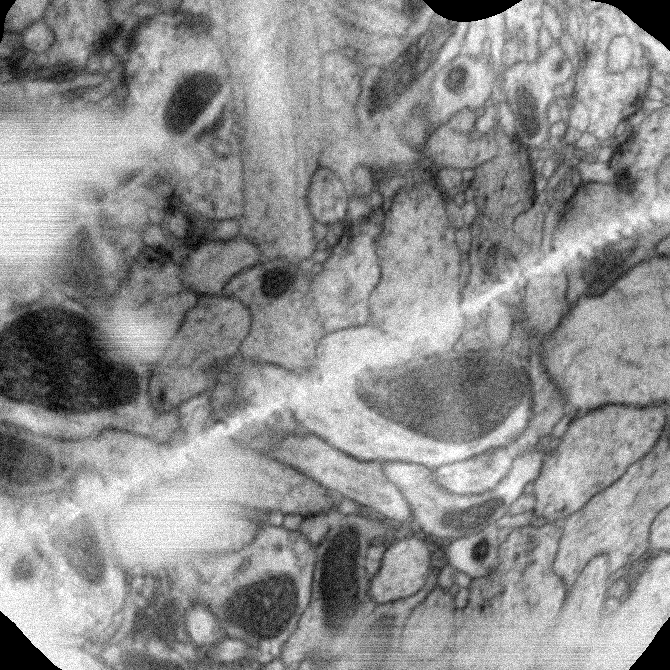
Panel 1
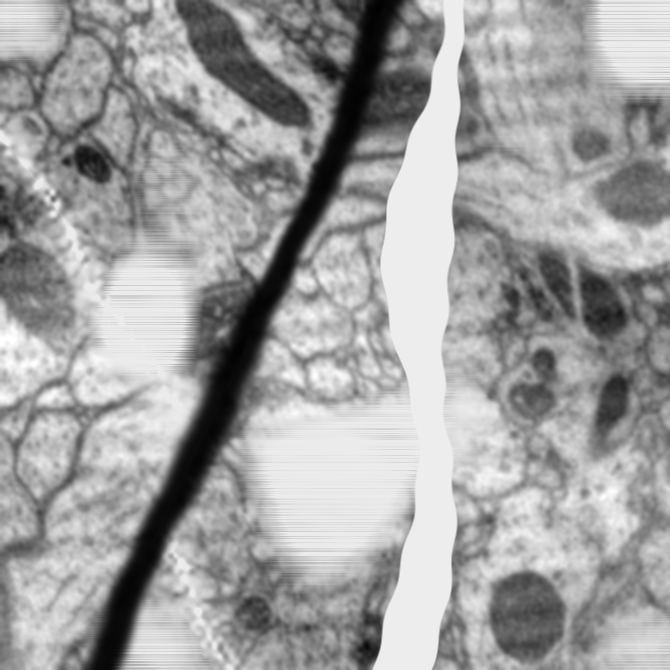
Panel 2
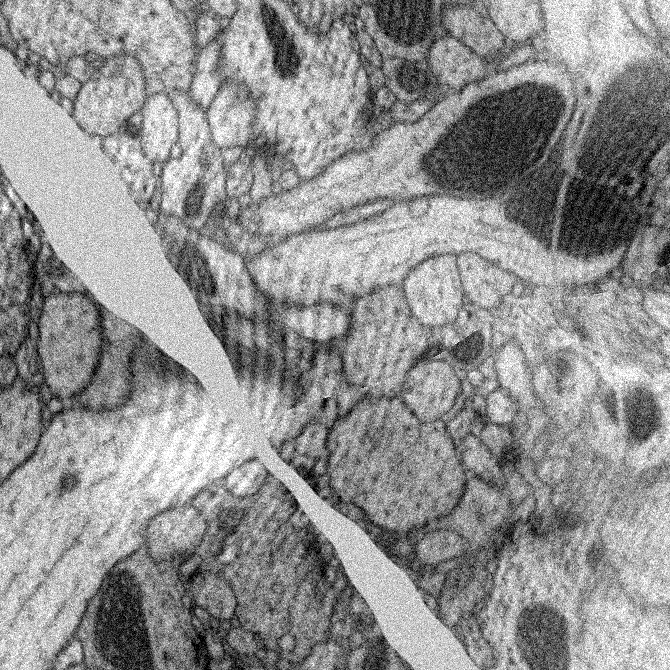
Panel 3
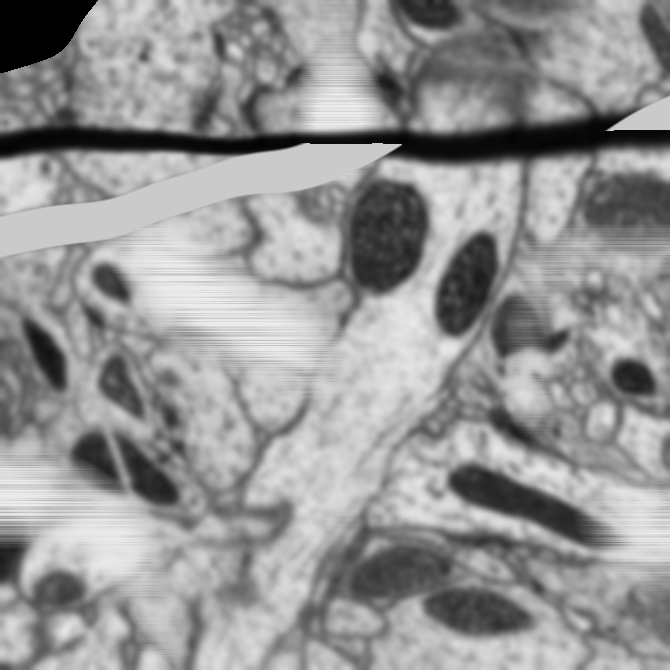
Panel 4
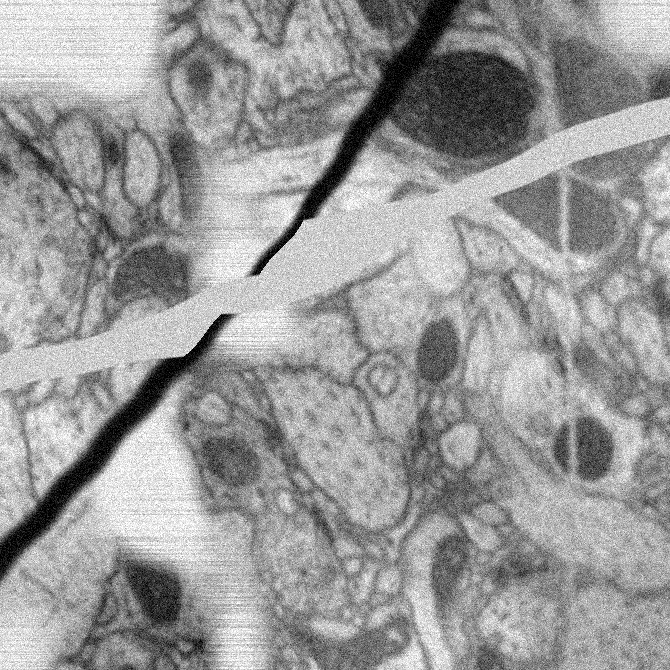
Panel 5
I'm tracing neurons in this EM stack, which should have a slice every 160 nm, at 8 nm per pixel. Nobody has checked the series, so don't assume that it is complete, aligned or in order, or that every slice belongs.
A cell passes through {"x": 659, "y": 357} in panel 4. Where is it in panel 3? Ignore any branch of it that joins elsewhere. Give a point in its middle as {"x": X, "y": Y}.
{"x": 125, "y": 168}

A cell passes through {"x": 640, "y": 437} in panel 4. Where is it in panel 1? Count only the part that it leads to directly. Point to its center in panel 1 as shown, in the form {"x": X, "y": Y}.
{"x": 405, "y": 571}

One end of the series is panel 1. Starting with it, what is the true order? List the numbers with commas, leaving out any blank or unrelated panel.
1, 5, 3, 2, 4

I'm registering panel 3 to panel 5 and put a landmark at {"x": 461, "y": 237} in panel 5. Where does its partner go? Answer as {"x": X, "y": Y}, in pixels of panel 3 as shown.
{"x": 464, "y": 265}

